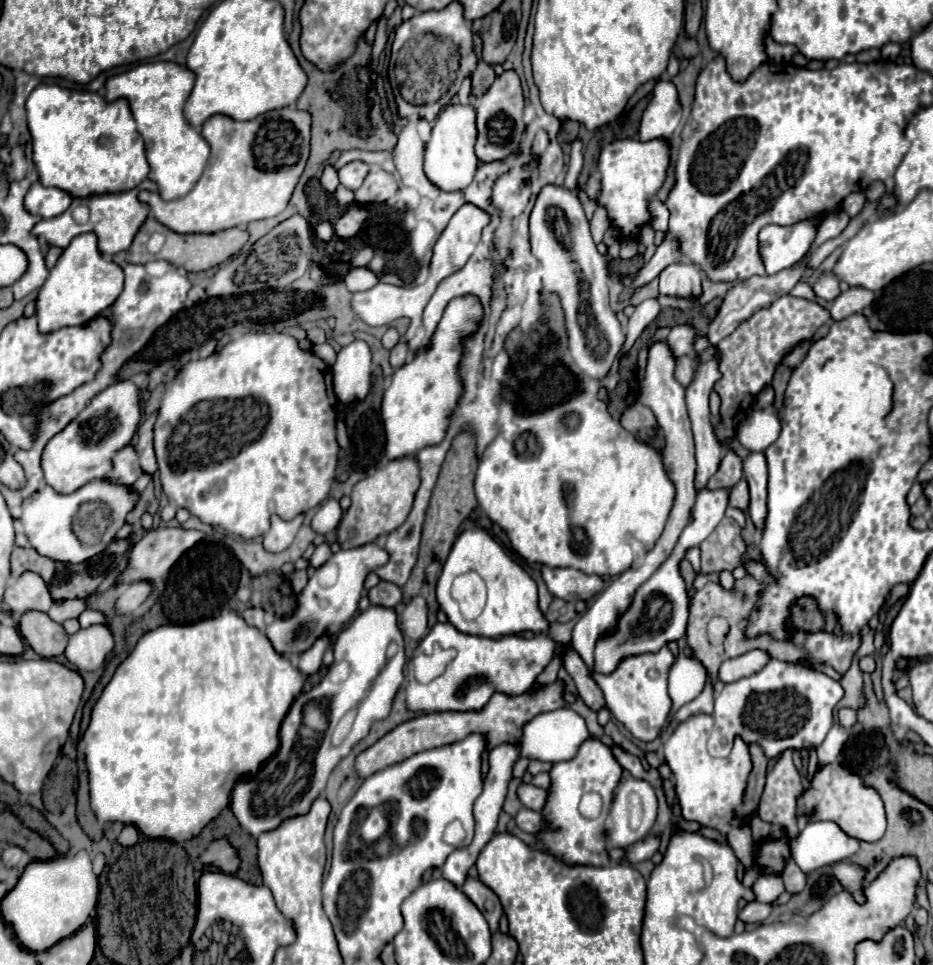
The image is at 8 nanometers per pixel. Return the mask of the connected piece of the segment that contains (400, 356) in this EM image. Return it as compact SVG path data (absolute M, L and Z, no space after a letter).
M400 341L392 351L390 351L390 365L392 365L392 369L398 369L398 367L402 367L408 359L410 355L410 349L408 349L408 345L406 345L406 341Z

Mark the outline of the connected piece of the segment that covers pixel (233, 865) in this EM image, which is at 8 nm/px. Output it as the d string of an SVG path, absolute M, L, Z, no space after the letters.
M226 837L214 839L204 853L200 855L200 863L202 865L214 865L224 873L236 873L240 867L240 857L238 857L238 849L232 847L232 843Z

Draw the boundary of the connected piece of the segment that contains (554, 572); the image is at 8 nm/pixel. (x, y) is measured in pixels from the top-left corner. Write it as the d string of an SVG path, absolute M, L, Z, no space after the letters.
M542 567L542 577L546 581L548 591L554 597L560 597L564 601L572 599L590 599L596 593L602 591L604 583L596 575L580 573L578 569L552 569Z

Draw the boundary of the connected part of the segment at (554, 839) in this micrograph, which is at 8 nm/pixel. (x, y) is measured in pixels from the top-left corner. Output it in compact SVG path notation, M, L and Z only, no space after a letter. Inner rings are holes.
M588 737L582 745L578 755L572 761L556 763L550 771L550 789L546 789L522 783L518 787L518 799L526 809L542 811L544 827L534 833L544 851L566 865L588 865L588 867L606 867L610 863L608 857L608 845L606 845L606 815L614 797L614 789L618 787L618 781L622 777L622 767L616 761L612 749L604 745L596 737ZM584 793L598 793L602 797L602 813L596 819L584 819L578 813L578 801Z

